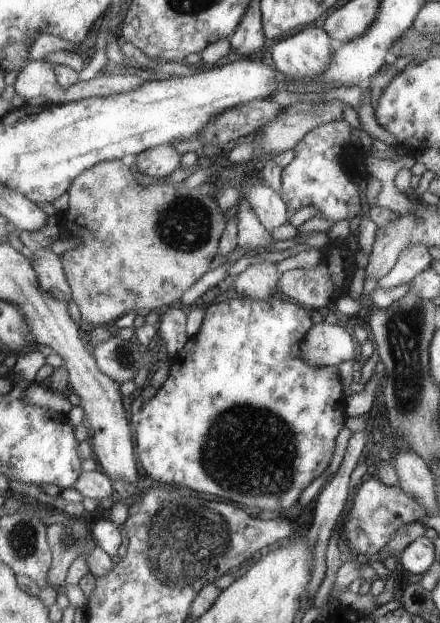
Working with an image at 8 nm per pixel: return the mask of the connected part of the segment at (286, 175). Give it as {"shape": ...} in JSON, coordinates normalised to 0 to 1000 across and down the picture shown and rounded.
{"shape":[[[775,193],[752,196],[705,210],[668,239],[670,255],[641,271],[639,313],[661,340],[698,329],[720,335],[718,348],[766,358],[780,352],[807,352],[820,345],[820,303],[807,283],[811,260],[823,254],[820,236],[800,225],[807,202]]]}

